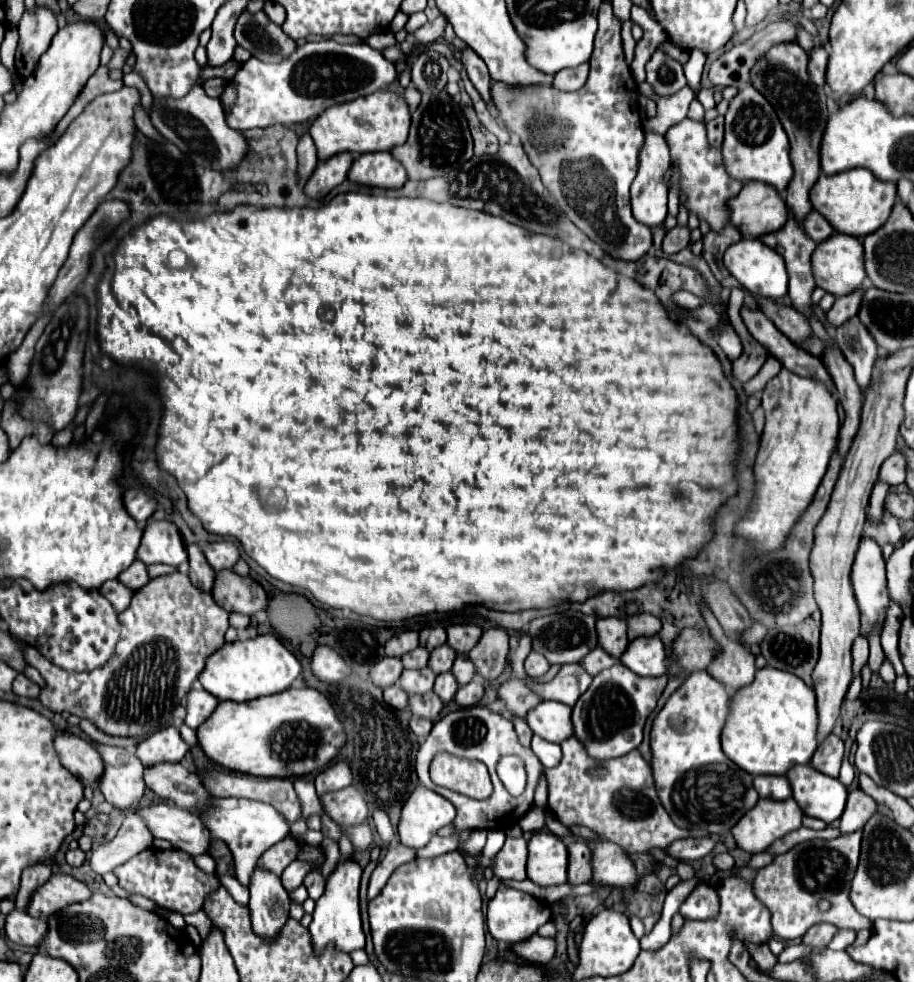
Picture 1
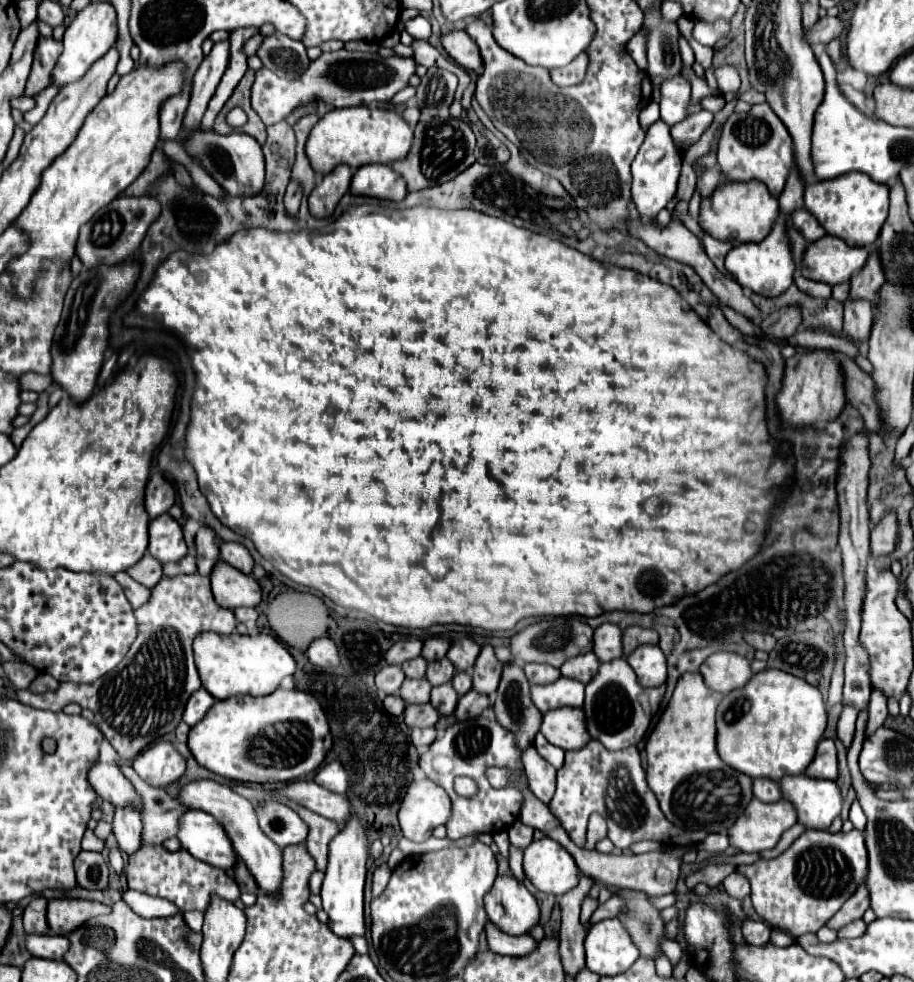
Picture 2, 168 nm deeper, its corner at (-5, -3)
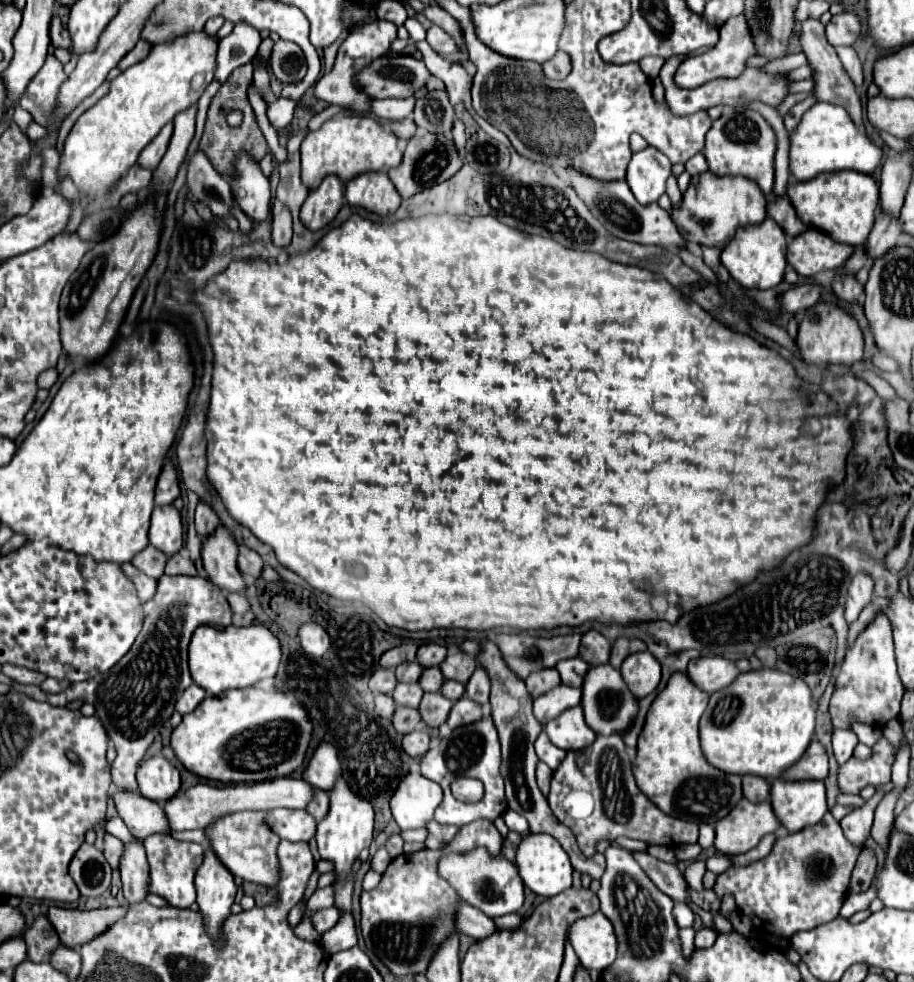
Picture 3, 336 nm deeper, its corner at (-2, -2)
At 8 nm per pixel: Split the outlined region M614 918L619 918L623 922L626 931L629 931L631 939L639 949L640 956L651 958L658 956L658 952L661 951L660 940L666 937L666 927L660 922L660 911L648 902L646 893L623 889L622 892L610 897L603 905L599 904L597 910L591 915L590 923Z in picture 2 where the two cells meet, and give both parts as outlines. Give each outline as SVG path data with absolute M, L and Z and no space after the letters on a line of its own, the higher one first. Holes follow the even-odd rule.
M622 890L618 893L628 907L619 920L629 931L640 956L656 958L661 951L660 940L666 937L666 927L660 922L660 911L649 902L646 893Z
M614 894L603 905L599 904L597 910L591 915L590 923L598 923L604 919L619 918L622 914L628 912L626 902L619 897L618 894Z

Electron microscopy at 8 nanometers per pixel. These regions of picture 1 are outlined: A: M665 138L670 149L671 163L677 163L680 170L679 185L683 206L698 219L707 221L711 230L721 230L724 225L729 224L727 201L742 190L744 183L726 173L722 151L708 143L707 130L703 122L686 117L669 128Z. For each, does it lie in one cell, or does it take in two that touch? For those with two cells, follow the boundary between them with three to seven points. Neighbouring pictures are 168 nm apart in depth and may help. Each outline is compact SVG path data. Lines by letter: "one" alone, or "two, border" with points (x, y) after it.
A: one

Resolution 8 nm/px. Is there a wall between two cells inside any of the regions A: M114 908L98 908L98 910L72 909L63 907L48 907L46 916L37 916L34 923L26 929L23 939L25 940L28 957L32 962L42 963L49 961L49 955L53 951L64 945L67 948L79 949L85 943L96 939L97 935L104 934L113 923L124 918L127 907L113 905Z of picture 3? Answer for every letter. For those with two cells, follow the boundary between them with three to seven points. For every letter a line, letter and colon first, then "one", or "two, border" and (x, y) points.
A: two, border (46, 915), (55, 930), (62, 944)

